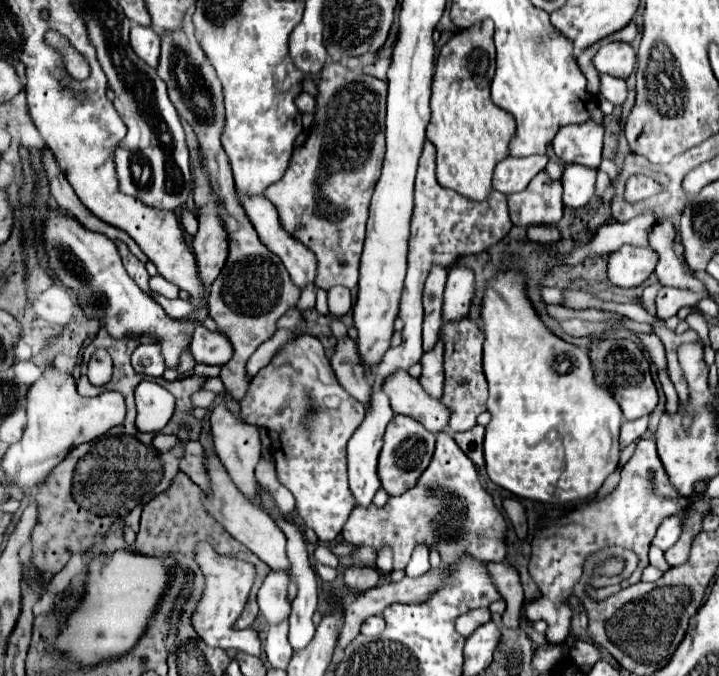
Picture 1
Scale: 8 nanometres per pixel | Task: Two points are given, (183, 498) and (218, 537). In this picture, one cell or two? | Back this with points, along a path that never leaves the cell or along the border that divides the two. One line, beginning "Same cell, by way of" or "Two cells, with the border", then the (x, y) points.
Same cell, by way of (195, 517)

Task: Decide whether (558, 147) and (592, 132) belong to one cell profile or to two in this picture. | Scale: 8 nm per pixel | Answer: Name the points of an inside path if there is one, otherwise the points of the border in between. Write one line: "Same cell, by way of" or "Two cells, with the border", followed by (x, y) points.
Same cell, by way of (566, 136), (585, 139)

